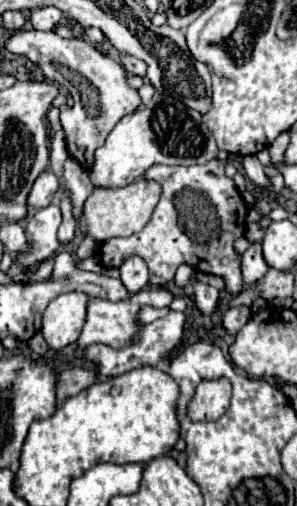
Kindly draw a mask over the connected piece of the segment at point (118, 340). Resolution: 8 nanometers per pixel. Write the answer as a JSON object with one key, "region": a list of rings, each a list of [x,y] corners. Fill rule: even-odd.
{"region":[[[142,290],[116,304],[110,300],[92,298],[88,302],[88,316],[86,316],[84,330],[78,338],[78,346],[90,346],[90,344],[106,344],[112,348],[128,346],[128,342],[132,342],[132,338],[136,338],[136,330],[140,330],[140,326],[136,326],[140,308],[144,306],[163,308],[170,306],[170,302],[172,302],[172,294],[168,290]]]}

